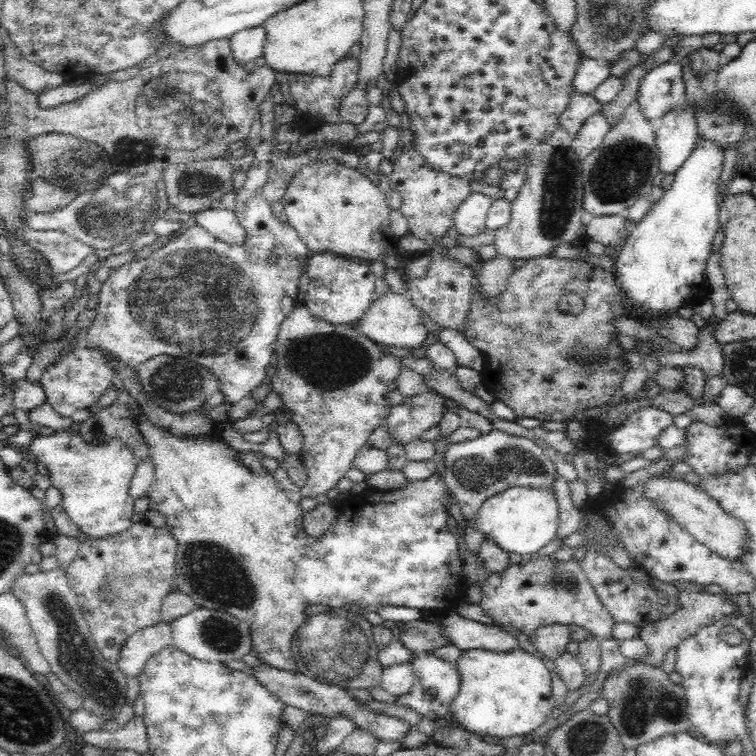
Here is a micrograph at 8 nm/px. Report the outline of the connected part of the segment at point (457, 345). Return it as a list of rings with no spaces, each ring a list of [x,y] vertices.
[[[438,328],[439,340],[445,344],[456,357],[458,367],[468,367],[476,371],[482,371],[484,366],[484,358],[480,350],[472,346],[463,334],[454,332],[452,328]]]

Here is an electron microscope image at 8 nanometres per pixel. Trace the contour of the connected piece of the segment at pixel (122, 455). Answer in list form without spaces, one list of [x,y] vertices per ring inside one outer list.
[[[62,430],[36,436],[29,450],[38,462],[46,464],[52,486],[62,494],[62,508],[88,539],[109,538],[132,526],[134,498],[130,496],[130,480],[139,462],[120,439],[84,440],[79,432]]]

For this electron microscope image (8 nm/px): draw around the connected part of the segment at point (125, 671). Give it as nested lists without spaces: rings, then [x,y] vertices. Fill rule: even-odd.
[[[158,622],[155,626],[141,629],[126,640],[120,648],[116,665],[124,676],[138,676],[146,662],[157,654],[173,645],[171,624]]]

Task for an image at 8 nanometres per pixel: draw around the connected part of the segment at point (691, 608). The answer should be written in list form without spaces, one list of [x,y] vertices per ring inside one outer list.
[[[680,580],[676,584],[676,588],[679,591],[680,608],[674,614],[668,616],[666,620],[658,622],[658,628],[655,629],[651,625],[644,626],[638,635],[648,649],[648,656],[643,658],[642,662],[650,665],[650,667],[656,667],[656,669],[663,665],[666,654],[670,649],[677,648],[697,629],[704,628],[704,625],[712,624],[712,621],[720,620],[720,617],[727,617],[728,613],[731,613],[733,608],[736,607],[733,602],[724,598],[723,594],[706,592],[701,584],[684,583],[683,580]]]

